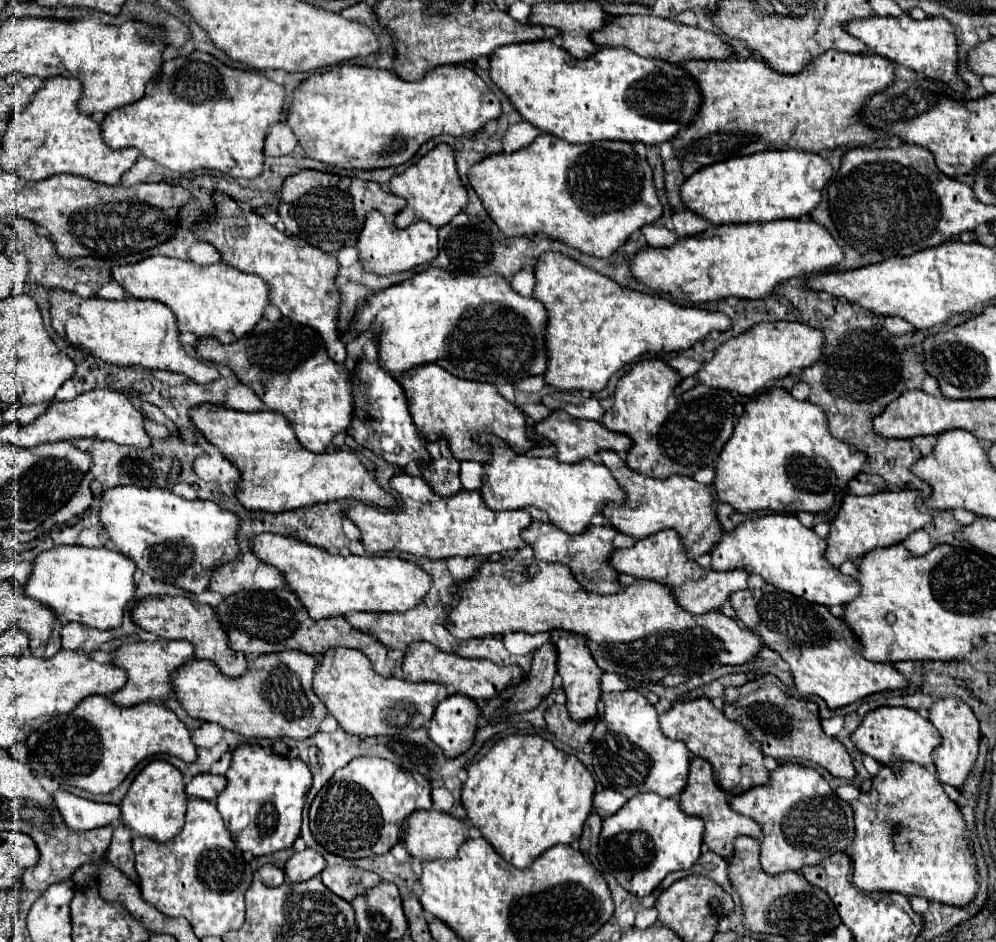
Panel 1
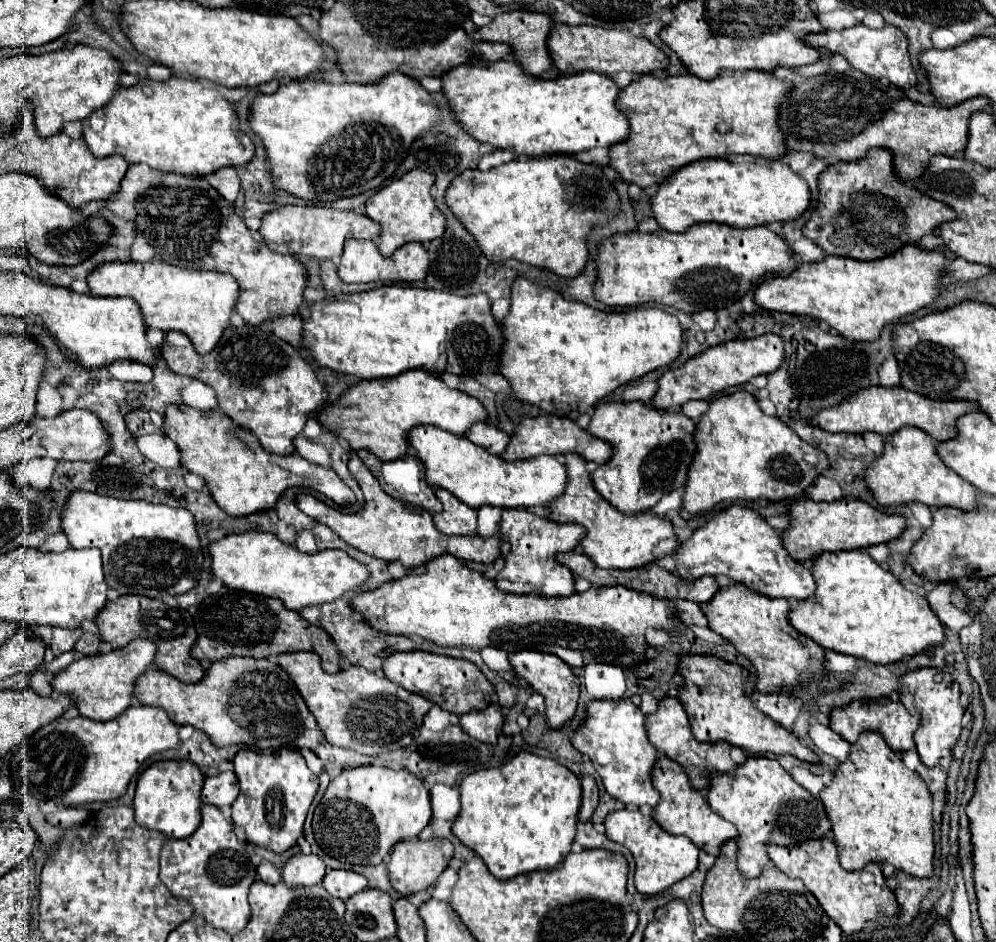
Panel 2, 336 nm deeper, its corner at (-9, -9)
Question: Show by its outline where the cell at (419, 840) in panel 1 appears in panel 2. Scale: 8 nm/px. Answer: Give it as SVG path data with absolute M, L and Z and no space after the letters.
M414 838L414 840L398 842L390 854L390 864L388 864L388 878L392 888L402 896L410 896L414 892L430 888L438 880L442 870L448 866L448 862L452 860L452 850L454 848L448 840L420 842Z

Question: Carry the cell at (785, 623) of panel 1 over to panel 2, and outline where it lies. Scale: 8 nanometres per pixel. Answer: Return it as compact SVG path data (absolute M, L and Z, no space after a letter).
M736 582L732 586L720 588L714 598L708 604L700 604L700 608L708 618L708 626L752 662L758 674L758 692L770 694L778 690L788 690L796 682L808 682L816 672L826 672L826 666L822 662L824 648L820 648L808 636L802 636L790 626L788 600L762 596Z

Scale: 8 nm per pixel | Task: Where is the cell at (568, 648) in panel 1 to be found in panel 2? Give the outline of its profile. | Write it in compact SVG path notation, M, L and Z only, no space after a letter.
M522 650L522 652L514 652L510 654L510 664L514 674L520 680L526 680L534 692L544 696L544 704L546 704L546 722L550 728L560 728L564 722L568 722L574 712L576 712L576 704L578 704L578 684L574 682L576 676L572 674L572 668L562 662L558 656L554 654L546 654L546 652L534 652L534 650Z

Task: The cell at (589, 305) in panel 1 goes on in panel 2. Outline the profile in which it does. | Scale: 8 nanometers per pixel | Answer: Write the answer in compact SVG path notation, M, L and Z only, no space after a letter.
M516 278L514 284L512 284L512 304L510 304L508 316L502 320L502 336L504 336L504 344L502 344L502 352L500 352L500 366L498 366L498 370L510 382L512 392L516 394L516 398L526 402L526 404L538 406L544 412L566 416L570 420L576 420L580 414L584 414L600 398L604 398L610 392L614 392L618 386L624 386L624 384L644 376L646 372L652 372L652 370L658 370L662 366L672 364L678 358L678 354L682 350L682 344L684 344L684 334L682 334L682 328L678 324L678 318L672 316L672 314L662 312L660 308L638 308L638 310L632 310L632 312L602 312L602 310L594 310L594 308L590 308L590 306L586 306L582 302L564 300L558 292L554 292L550 288L536 286L534 282L524 280L524 278Z

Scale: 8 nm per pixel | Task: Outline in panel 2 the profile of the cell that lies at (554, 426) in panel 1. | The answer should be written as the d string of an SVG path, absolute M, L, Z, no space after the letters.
M540 414L534 418L530 418L530 416L522 418L520 424L516 426L516 430L512 432L510 442L508 442L506 450L500 454L500 458L506 462L514 462L514 460L524 460L524 458L542 456L542 454L558 456L558 454L566 454L566 452L576 452L586 462L594 462L598 466L610 458L610 446L604 440L598 440L596 436L586 434L582 428L576 426L576 422L572 422L570 418L564 418L564 416L556 416L556 414Z

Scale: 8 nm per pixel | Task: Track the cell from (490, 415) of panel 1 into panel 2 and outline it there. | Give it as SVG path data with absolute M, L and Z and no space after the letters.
M418 370L402 372L400 376L392 376L392 380L360 380L350 386L334 404L328 404L318 414L318 420L338 438L348 440L352 450L368 450L386 462L406 454L406 434L410 428L432 424L464 436L472 424L486 420L486 410L476 398L448 388L438 376L426 370Z

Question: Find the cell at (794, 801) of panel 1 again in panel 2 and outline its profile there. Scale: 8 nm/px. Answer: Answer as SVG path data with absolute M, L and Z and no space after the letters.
M748 756L744 764L738 764L734 772L720 774L710 772L706 800L710 808L724 820L738 828L738 872L754 878L764 866L770 866L766 856L766 844L776 842L782 846L796 844L808 838L832 838L830 822L824 814L822 802L808 790L794 782L794 778L776 762L766 756Z

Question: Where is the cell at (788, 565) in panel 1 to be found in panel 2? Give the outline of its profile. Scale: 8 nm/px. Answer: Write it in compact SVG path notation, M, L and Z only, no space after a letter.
M728 506L714 514L708 522L696 528L688 540L678 544L674 560L676 574L682 580L696 580L706 574L726 574L734 582L746 584L750 590L770 598L806 600L814 594L814 578L810 570L784 552L780 532L770 528L758 512L744 506Z

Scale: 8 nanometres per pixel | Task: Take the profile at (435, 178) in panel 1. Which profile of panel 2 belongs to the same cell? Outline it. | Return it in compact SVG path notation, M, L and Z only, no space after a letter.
M410 170L400 180L394 180L392 184L378 190L374 196L366 202L366 216L380 224L380 242L378 250L380 254L392 256L396 248L408 242L430 242L438 236L442 236L446 228L446 220L440 214L440 210L434 204L434 198L430 194L430 188L434 184L434 176L430 176L424 170Z

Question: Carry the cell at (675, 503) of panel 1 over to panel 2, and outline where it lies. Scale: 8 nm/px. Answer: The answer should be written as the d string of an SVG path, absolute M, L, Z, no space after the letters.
M564 454L564 466L568 474L566 488L562 496L554 498L548 508L550 516L548 520L552 522L574 522L586 528L586 536L580 540L580 546L584 554L594 560L596 566L600 568L610 568L610 570L630 570L630 568L640 568L644 564L654 562L658 556L672 554L678 546L678 538L674 536L672 524L668 520L658 518L656 514L648 512L638 512L634 516L626 516L612 508L590 484L590 474L584 468L586 462L578 454Z

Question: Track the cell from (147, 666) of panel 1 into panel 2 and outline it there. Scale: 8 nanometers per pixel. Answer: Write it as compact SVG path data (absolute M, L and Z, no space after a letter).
M136 638L128 642L128 646L110 650L106 654L94 654L94 656L84 656L64 670L60 670L52 678L52 688L60 694L68 694L76 700L76 708L80 716L86 716L90 720L106 722L118 718L132 700L132 690L134 690L134 680L148 670L148 666L154 662L156 648L150 644L150 640Z

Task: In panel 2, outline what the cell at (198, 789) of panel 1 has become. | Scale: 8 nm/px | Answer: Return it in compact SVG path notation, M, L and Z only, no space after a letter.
M232 770L220 772L220 774L208 776L204 780L204 786L202 786L202 802L222 808L226 804L232 804L236 800L238 792L240 792L240 786L238 786L236 774Z

